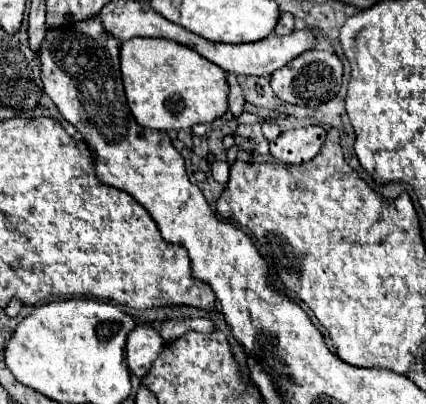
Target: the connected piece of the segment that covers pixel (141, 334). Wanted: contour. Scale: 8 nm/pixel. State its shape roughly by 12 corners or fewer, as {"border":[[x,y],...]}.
{"border":[[136,326],[126,340],[130,370],[142,378],[164,340],[152,326]]}

